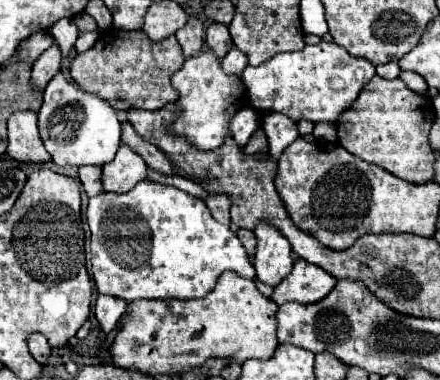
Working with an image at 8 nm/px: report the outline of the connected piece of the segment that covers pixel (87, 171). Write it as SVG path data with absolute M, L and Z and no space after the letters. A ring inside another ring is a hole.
M82 166L78 170L80 174L80 182L86 190L88 196L98 196L102 192L102 168L94 168L94 166Z

